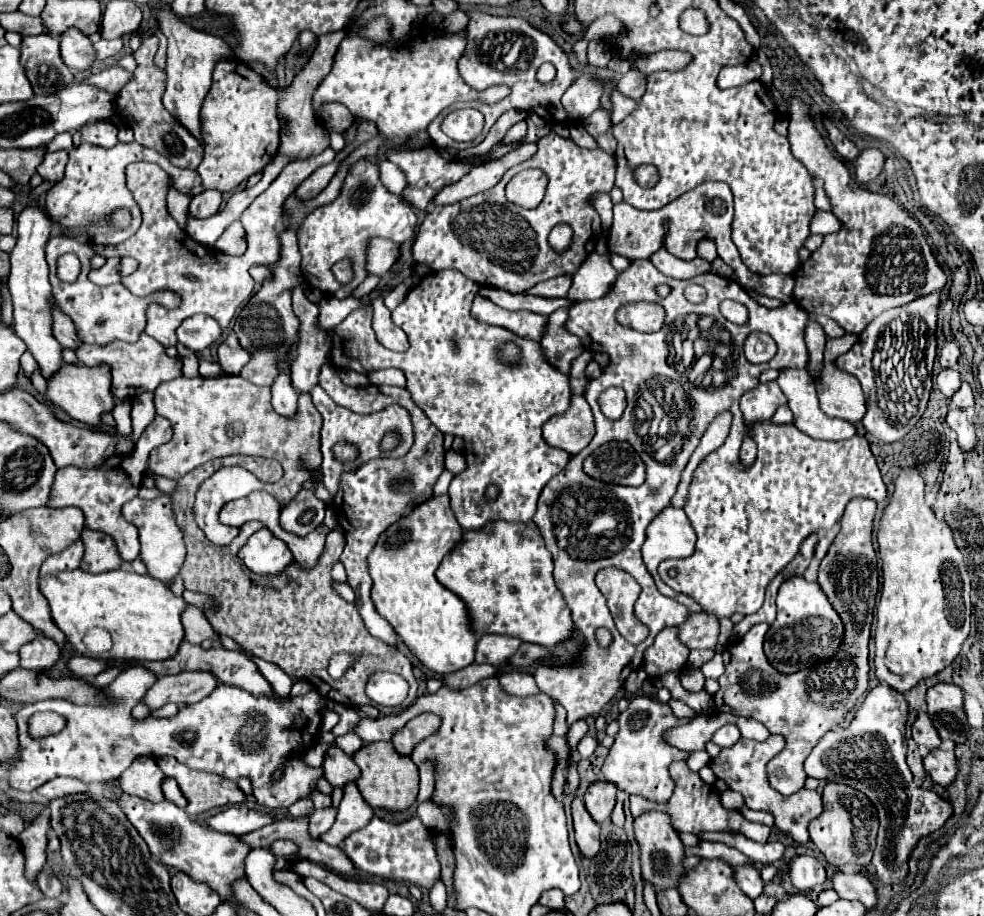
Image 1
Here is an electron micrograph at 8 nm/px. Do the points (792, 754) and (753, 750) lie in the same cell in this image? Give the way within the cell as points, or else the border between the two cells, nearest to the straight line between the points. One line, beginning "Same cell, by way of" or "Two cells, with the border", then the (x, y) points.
Two cells, with the border (772, 734), (783, 735), (787, 744), (781, 753), (775, 755), (766, 764), (766, 774), (771, 787), (787, 796), (795, 794), (805, 786)

